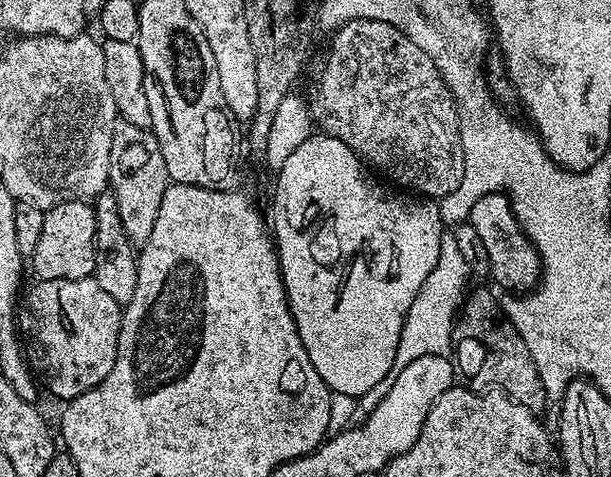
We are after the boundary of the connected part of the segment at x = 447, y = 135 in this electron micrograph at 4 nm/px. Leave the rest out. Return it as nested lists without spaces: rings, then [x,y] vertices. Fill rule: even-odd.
[[[348,20],[334,29],[332,36],[315,80],[315,93],[309,96],[314,127],[322,135],[341,138],[364,164],[380,177],[388,176],[393,183],[408,188],[408,193],[423,198],[453,195],[465,179],[459,115],[451,88],[444,84],[433,58],[389,22]]]

